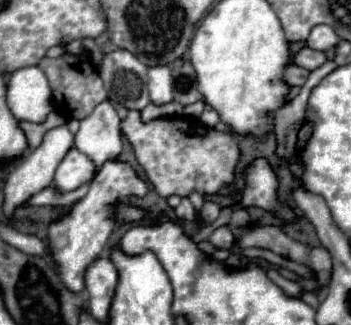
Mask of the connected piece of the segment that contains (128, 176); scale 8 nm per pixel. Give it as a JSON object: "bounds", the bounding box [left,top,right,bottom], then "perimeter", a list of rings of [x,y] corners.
{"bounds":[48,158,150,292],"perimeter":[[[118,158],[108,160],[94,176],[88,194],[80,202],[76,202],[68,214],[64,214],[58,222],[50,226],[48,230],[50,252],[52,252],[54,262],[58,264],[58,276],[70,292],[84,290],[84,270],[88,270],[88,266],[98,258],[104,244],[112,236],[116,228],[114,216],[116,216],[118,204],[128,200],[128,196],[144,198],[148,192],[150,192],[148,182],[142,180],[128,162],[118,160]]]}

